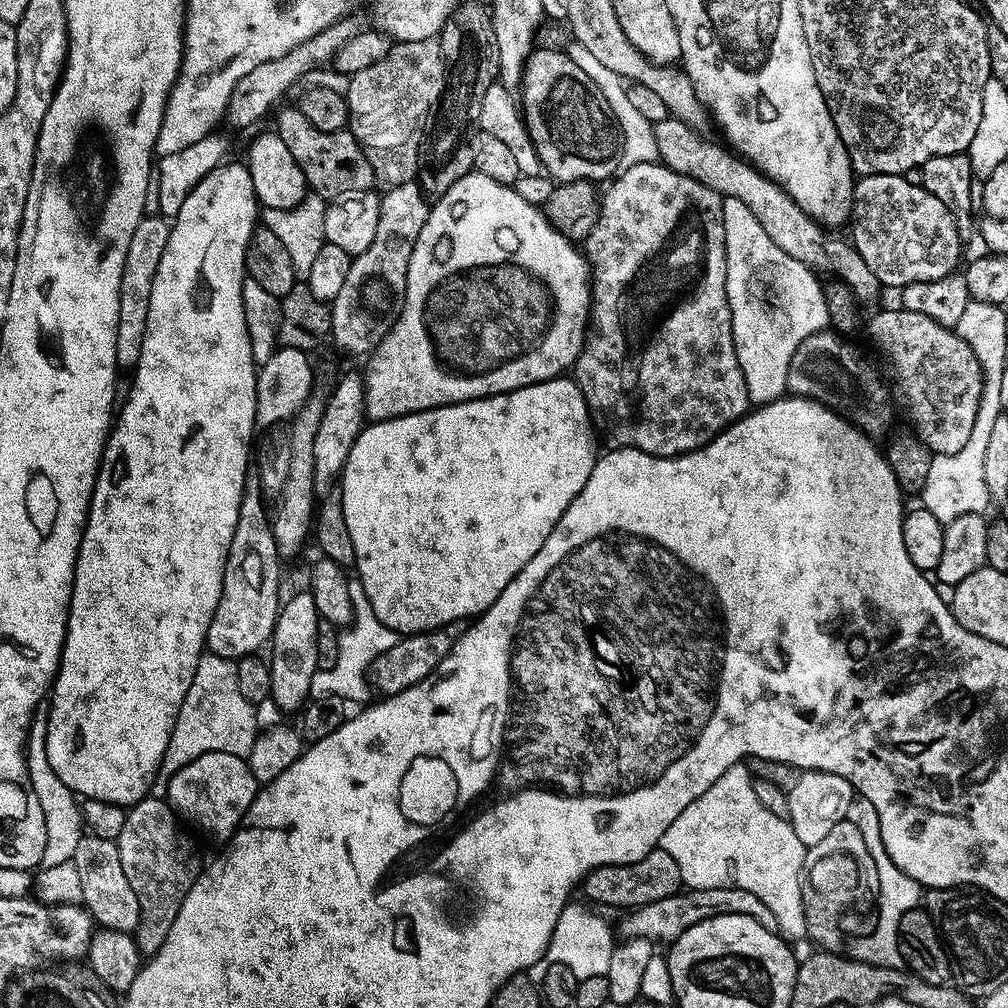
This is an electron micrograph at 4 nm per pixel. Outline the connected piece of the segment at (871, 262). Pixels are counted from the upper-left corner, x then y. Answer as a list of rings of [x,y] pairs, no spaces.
[[[861,179],[855,181],[854,215],[850,220],[850,225],[852,224],[850,243],[862,256],[863,262],[866,262],[866,265],[874,272],[881,286],[885,289],[902,290],[906,285],[914,282],[941,280],[953,275],[961,267],[958,221],[956,217],[948,220],[949,214],[952,213],[951,207],[944,212],[949,205],[940,208],[943,202],[938,197],[935,200],[928,200],[928,196],[908,196],[908,200],[900,196],[900,200],[892,200],[892,204],[888,204],[888,200],[880,204],[880,196],[872,200],[872,192],[868,192],[868,188],[872,188],[872,184],[863,184]]]

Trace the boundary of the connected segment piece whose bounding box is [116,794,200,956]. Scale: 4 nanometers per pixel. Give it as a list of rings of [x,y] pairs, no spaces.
[[[150,794],[129,807],[116,839],[123,873],[141,908],[142,919],[134,935],[141,953],[146,956],[161,948],[165,934],[173,925],[200,870],[191,854],[190,842],[180,828],[181,821],[175,809],[163,797],[155,796]]]

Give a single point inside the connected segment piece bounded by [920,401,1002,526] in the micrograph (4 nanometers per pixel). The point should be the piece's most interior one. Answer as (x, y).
(955, 487)

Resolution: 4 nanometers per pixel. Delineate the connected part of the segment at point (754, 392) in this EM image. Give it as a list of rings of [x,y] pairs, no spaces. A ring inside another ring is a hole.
[[[752,232],[752,264],[748,264],[748,240],[736,240],[732,248],[724,248],[728,255],[728,273],[726,274],[726,294],[728,305],[732,311],[732,337],[736,347],[738,366],[742,366],[742,374],[746,382],[749,401],[753,405],[772,404],[781,399],[788,392],[788,371],[791,360],[795,356],[792,348],[799,350],[796,340],[804,340],[807,336],[813,336],[815,332],[821,331],[828,324],[824,318],[824,312],[828,309],[828,297],[820,300],[820,295],[825,293],[822,288],[816,292],[816,287],[821,285],[817,273],[795,261],[786,254],[785,250],[775,244],[764,244],[764,260],[756,256],[756,232]],[[744,264],[752,268],[752,272],[744,272]]]

